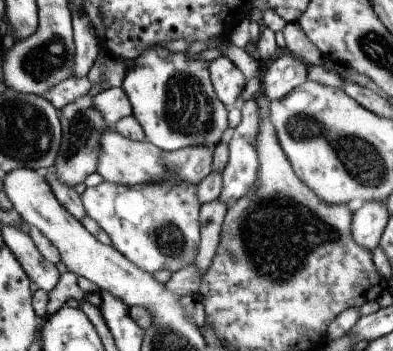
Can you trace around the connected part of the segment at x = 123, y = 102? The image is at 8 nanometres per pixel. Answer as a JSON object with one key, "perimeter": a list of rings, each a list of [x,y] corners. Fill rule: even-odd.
{"perimeter":[[[123,87],[101,91],[94,97],[95,109],[113,126],[125,117],[133,116],[133,107]]]}

